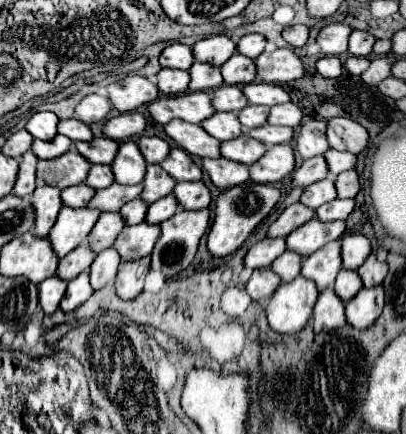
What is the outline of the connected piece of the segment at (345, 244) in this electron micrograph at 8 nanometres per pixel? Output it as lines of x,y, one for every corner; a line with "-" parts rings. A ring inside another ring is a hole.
344,235
340,239
340,255
344,269
358,269
370,255
370,241
364,235

